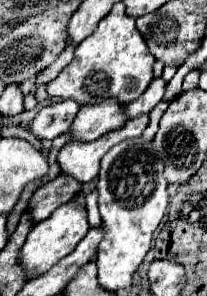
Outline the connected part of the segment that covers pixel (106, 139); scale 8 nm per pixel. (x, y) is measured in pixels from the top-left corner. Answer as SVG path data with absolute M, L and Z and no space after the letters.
M143 114L135 120L127 120L127 124L123 128L107 132L93 142L67 142L57 154L57 162L61 166L61 172L73 176L79 182L95 180L99 174L101 158L115 144L141 136L141 132L145 130L147 124L149 124L149 116Z

